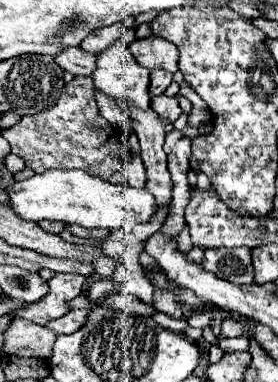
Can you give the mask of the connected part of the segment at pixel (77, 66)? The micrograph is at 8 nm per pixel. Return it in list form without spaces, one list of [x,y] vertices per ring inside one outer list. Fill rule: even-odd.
[[[66,47],[54,59],[64,71],[70,71],[76,77],[90,75],[96,69],[96,55],[90,55],[90,53],[82,51],[80,47]]]

